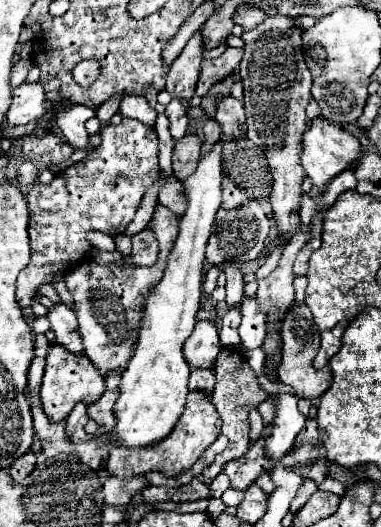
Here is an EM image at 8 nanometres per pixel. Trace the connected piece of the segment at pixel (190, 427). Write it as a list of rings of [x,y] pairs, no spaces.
[[[192,389],[186,397],[186,407],[184,413],[180,415],[176,427],[168,437],[158,441],[156,445],[148,445],[144,449],[128,449],[128,447],[112,447],[110,457],[106,463],[106,471],[116,477],[134,477],[134,475],[144,475],[146,471],[162,471],[168,477],[176,477],[178,473],[186,471],[188,467],[194,465],[194,461],[200,457],[200,453],[216,441],[220,435],[220,415],[216,413],[214,403],[210,401],[210,395],[206,391]]]

